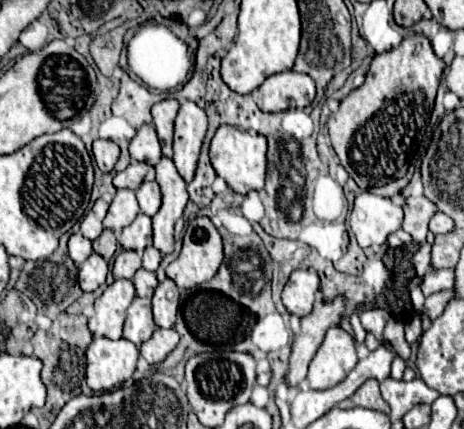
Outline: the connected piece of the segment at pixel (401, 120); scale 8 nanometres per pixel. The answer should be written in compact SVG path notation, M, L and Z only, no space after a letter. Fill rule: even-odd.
M408 36L400 46L374 56L364 84L352 90L340 102L340 110L330 116L326 126L332 148L336 150L340 164L362 190L402 178L408 172L412 158L428 148L432 140L428 118L445 67L444 61L434 54L426 36ZM354 134L356 160L350 154Z

